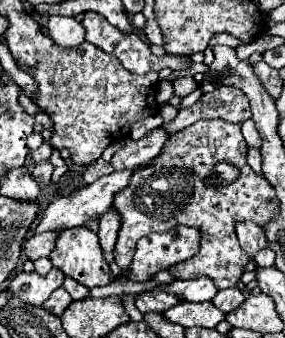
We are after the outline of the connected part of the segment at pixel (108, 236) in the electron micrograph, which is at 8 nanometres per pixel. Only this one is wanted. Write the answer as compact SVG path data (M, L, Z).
M113 207L109 211L105 211L105 215L101 215L101 219L99 219L99 233L97 235L99 235L101 247L103 247L105 253L113 251L119 227L121 227L121 219L119 219L117 211L113 211Z

